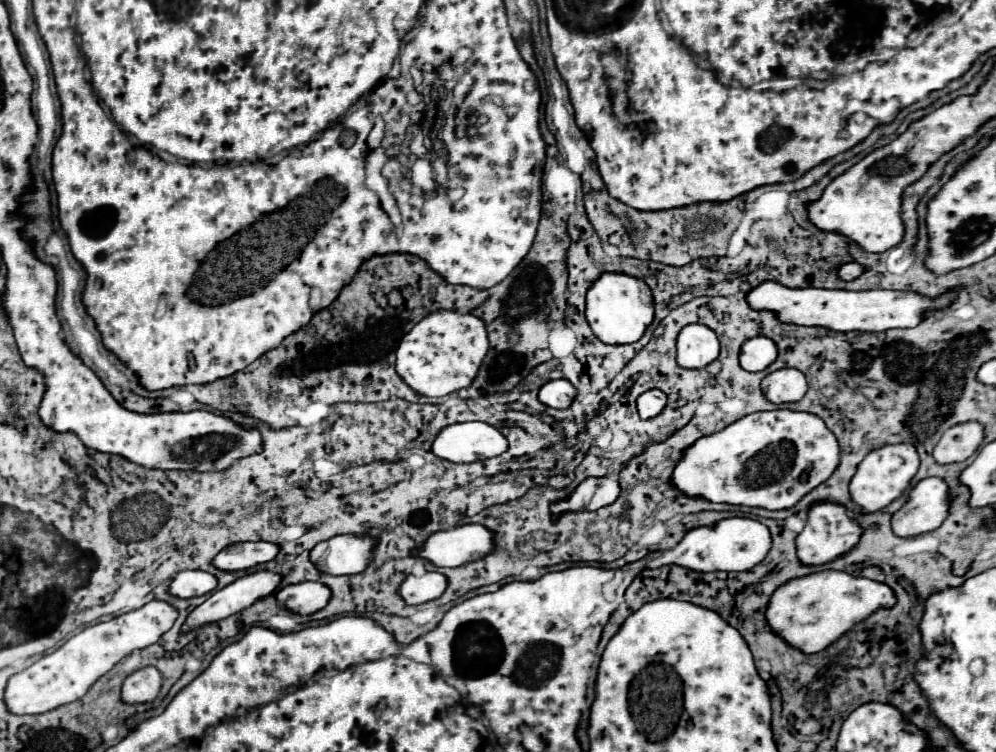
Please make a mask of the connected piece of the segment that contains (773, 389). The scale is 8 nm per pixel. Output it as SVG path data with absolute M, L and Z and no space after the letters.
M783 368L765 376L765 380L761 382L761 390L769 402L787 404L787 402L797 402L805 396L807 382L799 370Z

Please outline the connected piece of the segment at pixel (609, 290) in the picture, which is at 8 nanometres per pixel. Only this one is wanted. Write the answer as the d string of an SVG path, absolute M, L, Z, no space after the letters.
M603 272L587 290L585 318L593 334L605 344L631 344L637 342L653 320L653 296L643 280L629 274Z

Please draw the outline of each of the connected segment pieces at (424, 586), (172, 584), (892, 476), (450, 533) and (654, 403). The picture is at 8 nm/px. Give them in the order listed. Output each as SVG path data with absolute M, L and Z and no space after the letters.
M425 572L421 576L407 576L405 584L399 588L399 596L405 600L405 604L415 606L429 600L439 598L445 592L447 580L443 574L437 572Z
M185 570L175 574L169 580L169 594L177 598L195 598L213 592L217 586L217 578L209 572L201 570Z
M893 444L877 448L865 456L853 480L849 482L851 500L861 508L863 514L873 514L877 510L883 510L895 498L901 496L901 492L909 486L911 478L917 474L917 468L919 468L919 456L913 444Z
M463 524L431 534L423 546L413 548L413 558L429 560L437 568L453 568L483 558L493 550L493 534L479 524Z
M647 390L637 398L637 412L643 420L655 418L667 404L667 396L661 390Z

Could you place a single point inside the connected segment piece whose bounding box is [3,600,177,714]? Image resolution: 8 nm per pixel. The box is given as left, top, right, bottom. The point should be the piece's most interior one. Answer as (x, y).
(63, 676)

